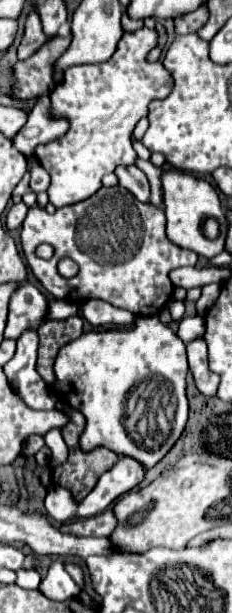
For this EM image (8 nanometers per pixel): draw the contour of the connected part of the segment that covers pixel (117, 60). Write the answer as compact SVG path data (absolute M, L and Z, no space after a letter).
M147 27L125 33L107 63L69 67L63 81L51 91L51 117L65 117L69 121L69 133L57 141L37 145L35 155L51 175L47 193L55 207L91 197L101 187L103 175L113 173L119 165L135 163L133 129L137 121L147 117L151 101L165 99L173 89L173 77L169 77L161 61L147 61L147 53L157 47L157 37L157 31Z

